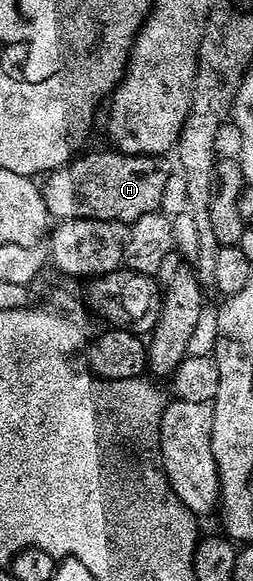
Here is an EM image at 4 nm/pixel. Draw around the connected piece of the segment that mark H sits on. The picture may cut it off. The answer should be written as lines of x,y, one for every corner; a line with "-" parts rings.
119,150
75,158
47,173
40,184
49,217
62,220
131,222
161,207
168,188
168,168
155,156
129,156

